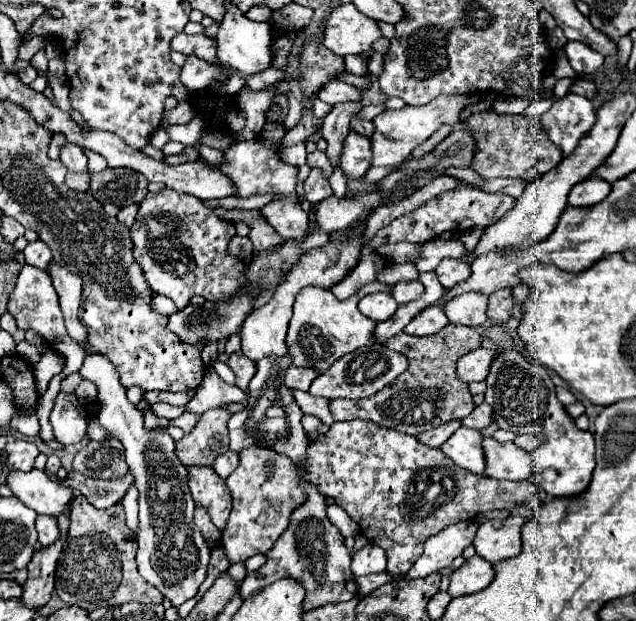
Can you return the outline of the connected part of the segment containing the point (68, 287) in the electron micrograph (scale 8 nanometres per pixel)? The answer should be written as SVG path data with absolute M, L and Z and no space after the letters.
M58 263L50 265L48 275L52 277L54 289L60 297L60 307L66 319L66 329L82 345L86 341L86 327L78 319L80 301L82 301L82 279L78 275L72 275L66 267L60 267Z

